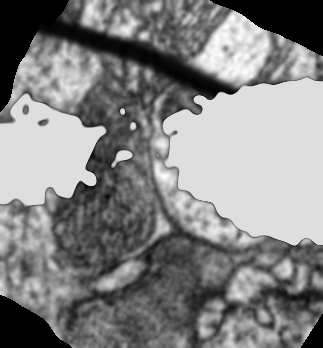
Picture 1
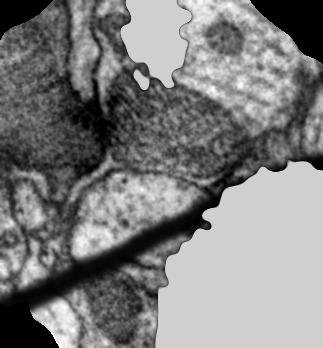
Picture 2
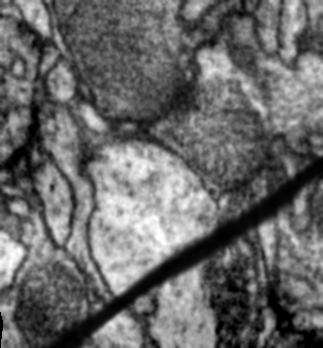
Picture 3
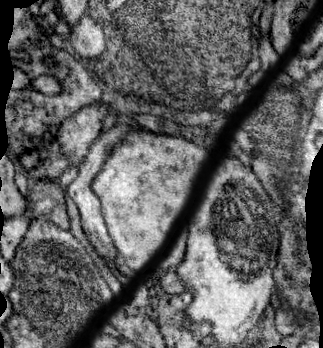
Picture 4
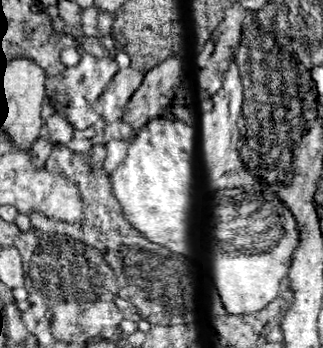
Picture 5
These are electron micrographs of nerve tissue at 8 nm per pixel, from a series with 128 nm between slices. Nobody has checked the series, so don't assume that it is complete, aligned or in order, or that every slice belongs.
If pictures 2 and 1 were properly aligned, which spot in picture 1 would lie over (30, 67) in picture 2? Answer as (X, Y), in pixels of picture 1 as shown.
(88, 335)

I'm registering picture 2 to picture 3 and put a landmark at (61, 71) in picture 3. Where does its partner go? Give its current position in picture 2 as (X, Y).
(18, 170)

